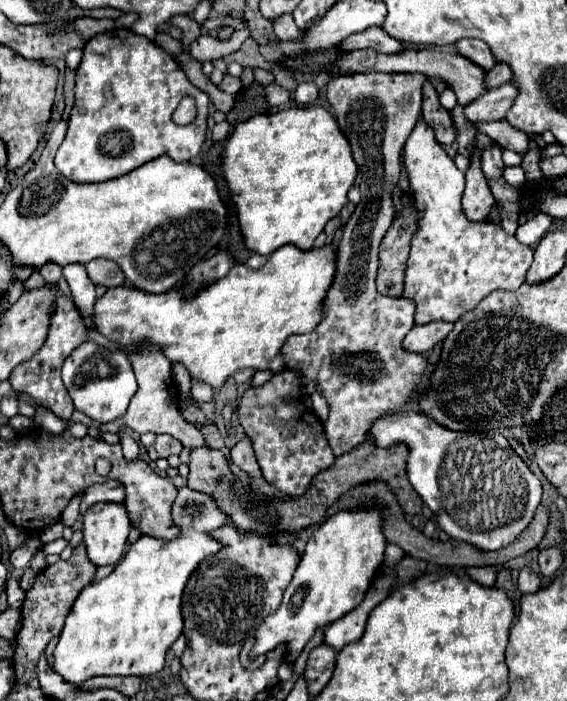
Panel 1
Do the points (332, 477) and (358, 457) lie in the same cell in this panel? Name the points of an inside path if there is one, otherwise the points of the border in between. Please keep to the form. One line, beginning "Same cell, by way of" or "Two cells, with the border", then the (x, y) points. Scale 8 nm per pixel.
Same cell, by way of (342, 463)

